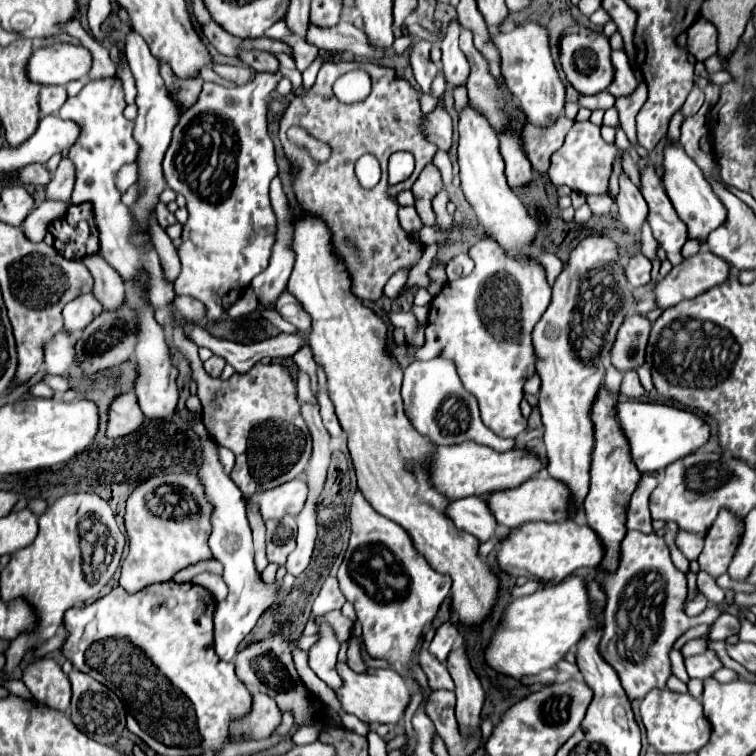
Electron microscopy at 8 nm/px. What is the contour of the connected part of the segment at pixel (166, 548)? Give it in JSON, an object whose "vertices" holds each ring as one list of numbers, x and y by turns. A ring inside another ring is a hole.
{"vertices":[[158,474,134,488,126,500,124,526,130,538,128,556,122,562,118,584,134,594,144,586,166,582,178,570,210,558,210,510,204,488,194,474]]}

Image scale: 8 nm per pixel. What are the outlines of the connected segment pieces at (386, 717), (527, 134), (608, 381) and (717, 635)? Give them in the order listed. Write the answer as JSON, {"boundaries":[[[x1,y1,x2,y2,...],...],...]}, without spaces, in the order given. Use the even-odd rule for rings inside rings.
{"boundaries":[[[338,662,336,670,342,678,342,686,336,692,342,710,348,714,358,716,364,722,374,722,374,724,398,724,404,716,404,710,410,702,410,690,408,684,402,676,398,676,398,672,394,672,392,668,370,668,368,672,354,672,352,668,348,668,346,662]],[[560,116,554,126,550,128,536,128,526,122,522,140,524,140,524,150,528,160,532,162,532,168,540,174,548,172,550,166,550,156,564,144,564,138,568,130,572,128,572,120,566,116]],[[608,364,606,376,604,376,604,386,612,392,620,392,620,380,622,380,622,374,618,370,614,370,612,364]],[[724,612,724,614,712,624,712,628,710,628,710,638,712,638,712,640,726,640,728,636,738,634,738,630,740,630,738,618,734,618,734,616,730,616,730,614]]]}

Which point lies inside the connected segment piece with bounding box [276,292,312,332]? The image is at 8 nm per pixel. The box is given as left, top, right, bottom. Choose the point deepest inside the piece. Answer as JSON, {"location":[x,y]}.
{"location":[288,307]}

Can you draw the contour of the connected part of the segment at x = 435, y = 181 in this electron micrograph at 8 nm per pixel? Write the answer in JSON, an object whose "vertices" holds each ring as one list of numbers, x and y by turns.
{"vertices":[[428,164,418,180,412,186,412,194,414,194,414,206,416,212,422,220,424,226,432,226,434,224,434,210,432,210,432,200,434,196,442,190,442,176,438,172,438,168,434,164]]}

